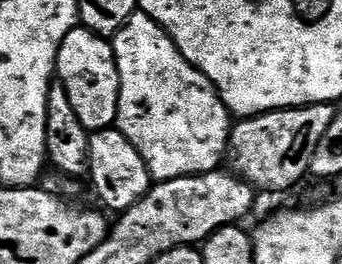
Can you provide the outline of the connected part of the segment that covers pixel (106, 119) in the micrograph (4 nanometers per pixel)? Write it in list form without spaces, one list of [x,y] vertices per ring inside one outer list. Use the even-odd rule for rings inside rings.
[[[77,25],[70,33],[66,33],[66,41],[62,41],[58,49],[55,78],[66,89],[66,97],[70,97],[70,105],[78,121],[86,125],[89,133],[107,131],[115,124],[120,78],[114,49],[105,36],[95,35],[83,25]]]

